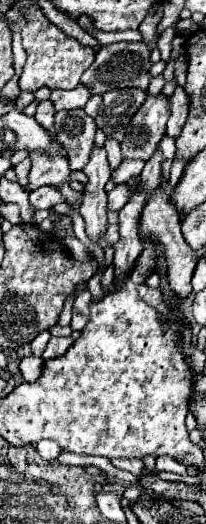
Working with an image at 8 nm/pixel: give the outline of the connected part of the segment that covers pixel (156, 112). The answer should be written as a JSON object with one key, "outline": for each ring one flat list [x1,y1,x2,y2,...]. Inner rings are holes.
{"outline":[[163,94,147,96,145,104,137,110,125,134,121,146,123,156,141,158,147,162,155,154,161,138,165,136,167,120,169,120,169,98]]}

